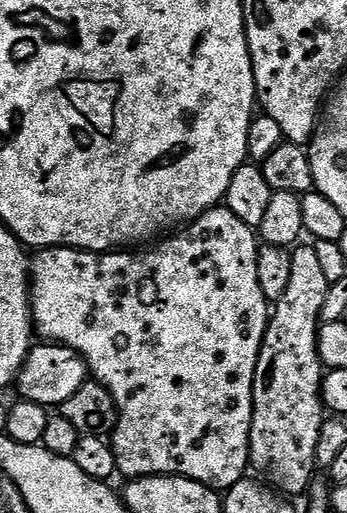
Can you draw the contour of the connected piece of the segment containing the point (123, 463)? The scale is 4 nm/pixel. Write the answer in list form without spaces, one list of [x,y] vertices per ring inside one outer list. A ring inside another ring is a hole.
[[[218,206],[203,213],[184,230],[162,239],[153,247],[148,250],[111,252],[83,252],[79,248],[40,249],[31,260],[33,327],[42,341],[62,344],[79,353],[89,368],[89,376],[111,394],[117,407],[117,425],[113,427],[111,443],[117,459],[117,471],[122,477],[182,476],[214,490],[228,490],[247,476],[247,469],[250,467],[249,435],[253,417],[253,379],[271,315],[270,301],[265,299],[263,286],[259,286],[259,236],[254,229],[239,222],[239,218],[235,218],[229,208]]]

